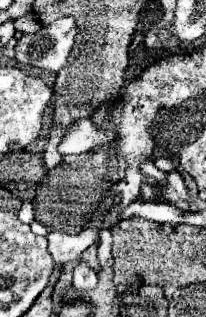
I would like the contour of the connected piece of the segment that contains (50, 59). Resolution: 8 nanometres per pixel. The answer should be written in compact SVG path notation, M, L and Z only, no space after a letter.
M72 17L56 19L54 23L50 23L50 27L42 27L34 35L22 35L22 39L16 45L16 61L22 63L22 65L44 69L48 73L58 73L68 61L70 49L74 45L74 37L76 37L76 23L74 23L74 19Z

